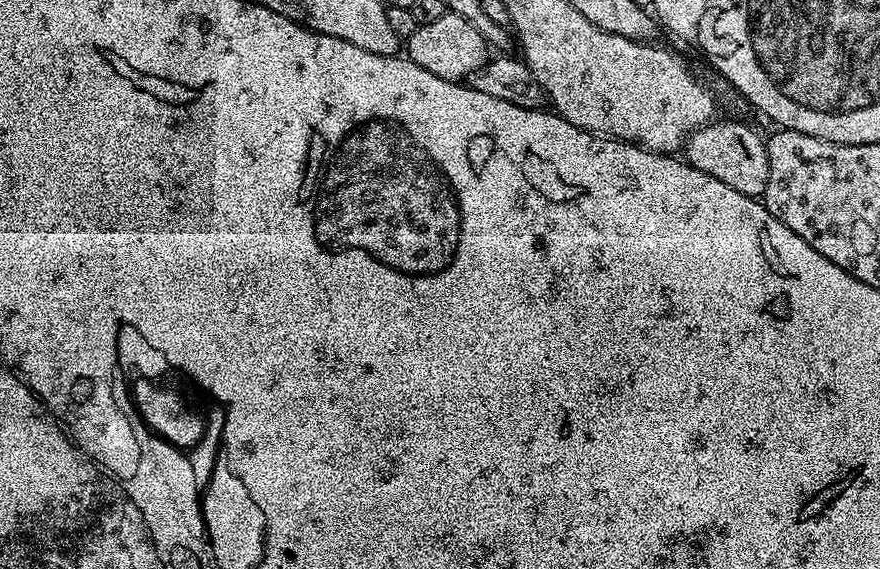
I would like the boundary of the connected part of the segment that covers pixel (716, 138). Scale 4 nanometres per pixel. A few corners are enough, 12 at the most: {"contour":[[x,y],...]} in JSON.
{"contour":[[748,124],[693,132],[686,159],[738,194],[763,197],[768,145]]}

